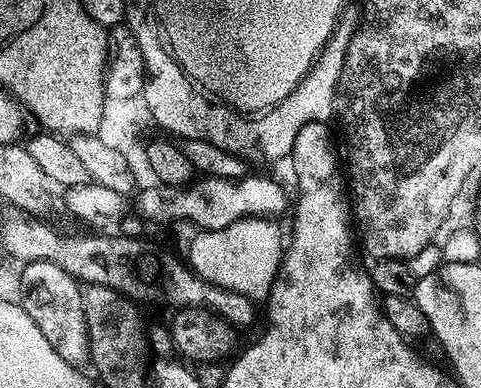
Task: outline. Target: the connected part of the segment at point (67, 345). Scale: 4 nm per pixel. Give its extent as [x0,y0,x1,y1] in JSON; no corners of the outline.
[18,260,90,369]

